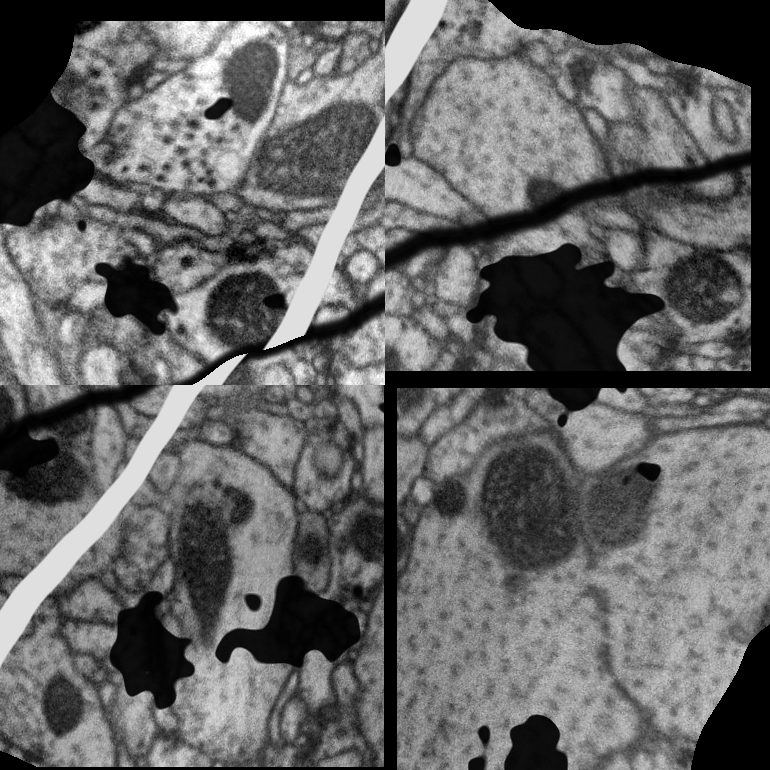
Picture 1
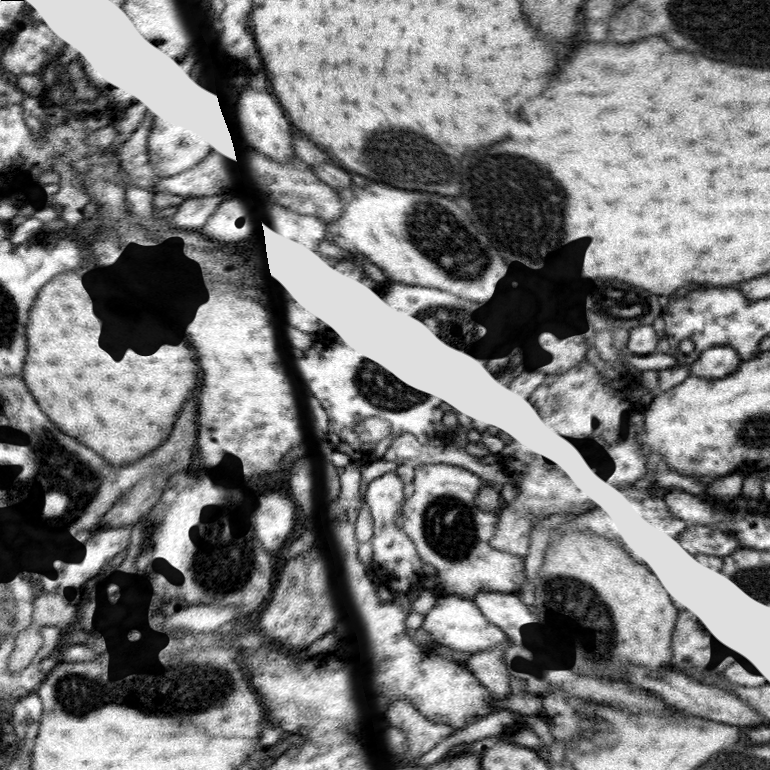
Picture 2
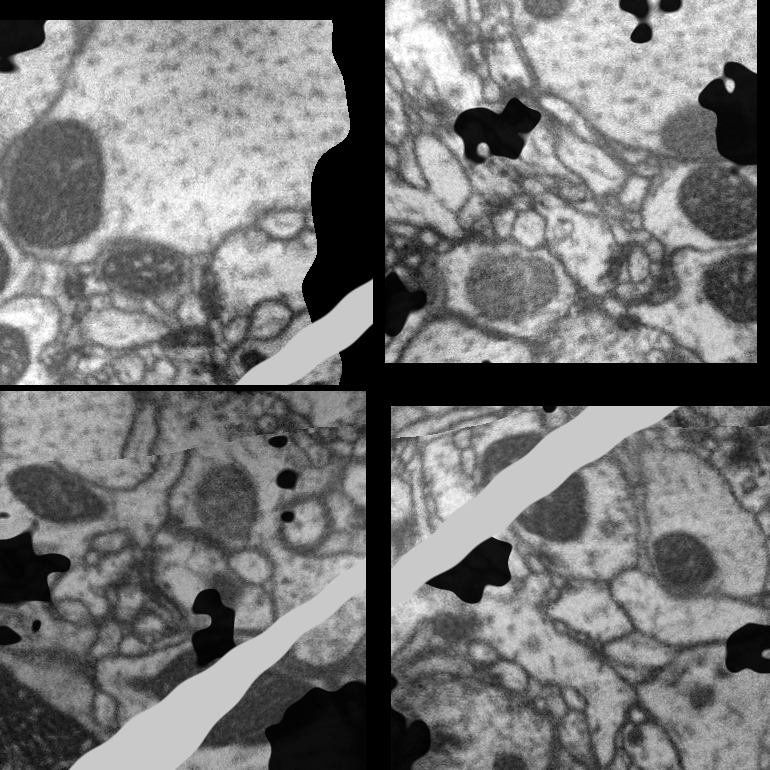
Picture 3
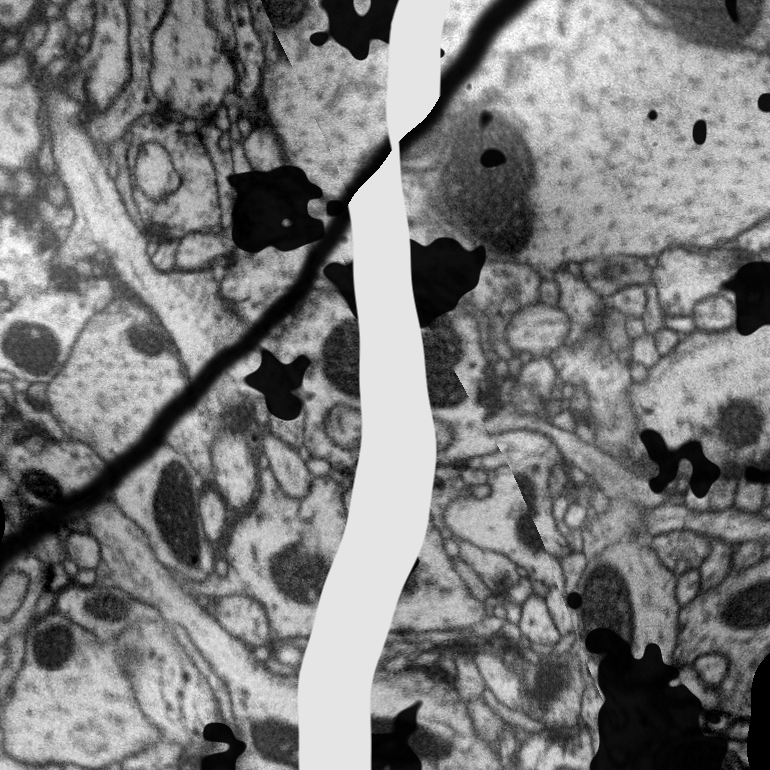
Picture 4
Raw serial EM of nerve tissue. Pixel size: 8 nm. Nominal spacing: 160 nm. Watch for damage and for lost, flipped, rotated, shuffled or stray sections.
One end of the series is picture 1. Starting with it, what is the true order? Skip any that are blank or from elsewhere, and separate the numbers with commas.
1, 4, 2, 3

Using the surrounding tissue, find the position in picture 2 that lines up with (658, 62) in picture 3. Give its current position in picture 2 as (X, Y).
(365, 75)

